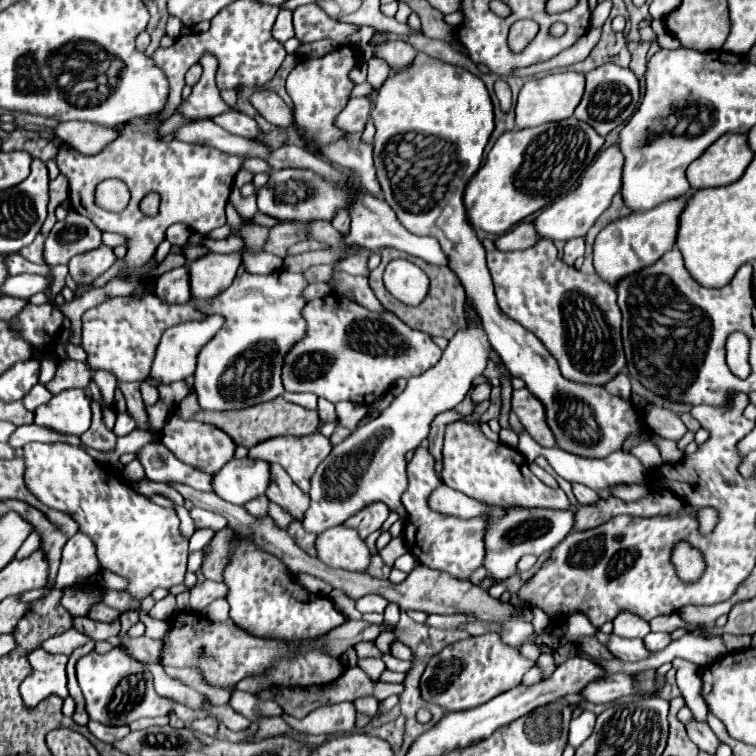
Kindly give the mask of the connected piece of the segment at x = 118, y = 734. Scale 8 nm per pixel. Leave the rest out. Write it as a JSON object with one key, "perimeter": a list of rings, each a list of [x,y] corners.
{"perimeter":[[[90,721],[90,723],[88,723],[88,729],[90,729],[100,741],[106,741],[106,743],[116,743],[116,741],[124,739],[124,737],[130,733],[130,727],[128,727],[128,725],[110,727],[110,725],[102,725],[102,723],[98,723],[98,721]]]}

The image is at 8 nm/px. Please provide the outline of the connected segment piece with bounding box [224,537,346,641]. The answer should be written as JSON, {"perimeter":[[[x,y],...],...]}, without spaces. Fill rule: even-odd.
{"perimeter":[[[240,537],[232,561],[224,569],[224,583],[228,585],[228,603],[232,621],[252,635],[280,637],[280,639],[310,639],[328,633],[342,625],[346,617],[324,595],[312,595],[298,587],[292,573],[280,559],[256,549],[250,537]],[[260,621],[268,623],[264,627]]]}

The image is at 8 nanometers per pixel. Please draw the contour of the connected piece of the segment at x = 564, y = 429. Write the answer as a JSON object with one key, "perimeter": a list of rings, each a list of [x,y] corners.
{"perimeter":[[[418,53],[408,69],[392,73],[376,91],[372,121],[376,127],[372,143],[374,165],[384,199],[410,233],[438,239],[448,267],[460,277],[468,301],[480,315],[492,349],[500,355],[506,369],[514,377],[524,379],[526,387],[544,403],[556,445],[582,457],[606,457],[622,449],[624,439],[632,431],[642,429],[642,419],[632,409],[632,403],[610,395],[604,387],[566,381],[544,345],[498,307],[486,267],[486,251],[474,229],[468,227],[462,203],[464,187],[478,171],[484,147],[494,131],[494,109],[482,79],[464,67]]]}

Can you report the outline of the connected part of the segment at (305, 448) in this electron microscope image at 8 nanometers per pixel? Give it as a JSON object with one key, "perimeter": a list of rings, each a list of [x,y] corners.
{"perimeter":[[[304,435],[304,437],[272,437],[248,449],[250,459],[260,459],[268,463],[280,463],[292,481],[310,493],[310,479],[324,457],[330,453],[332,445],[324,435]]]}

